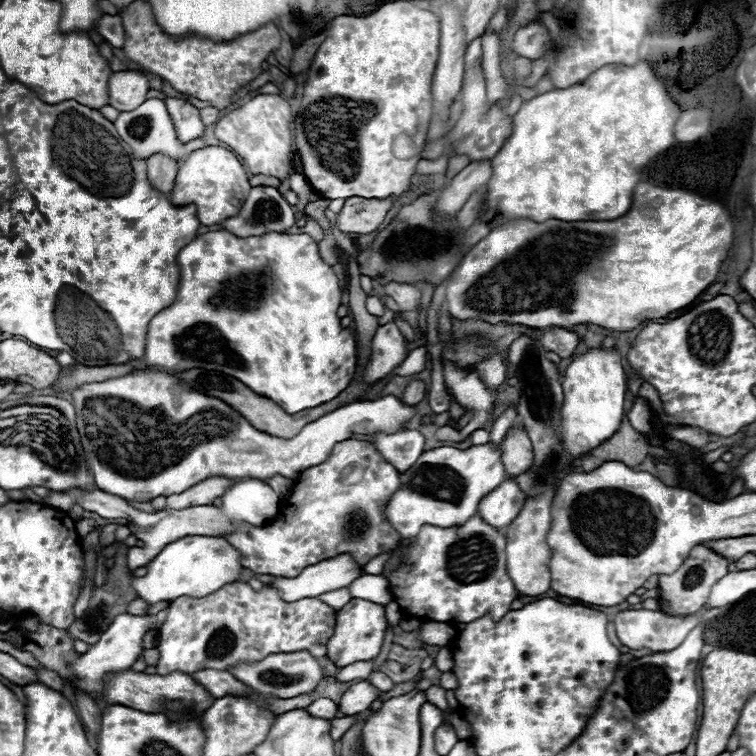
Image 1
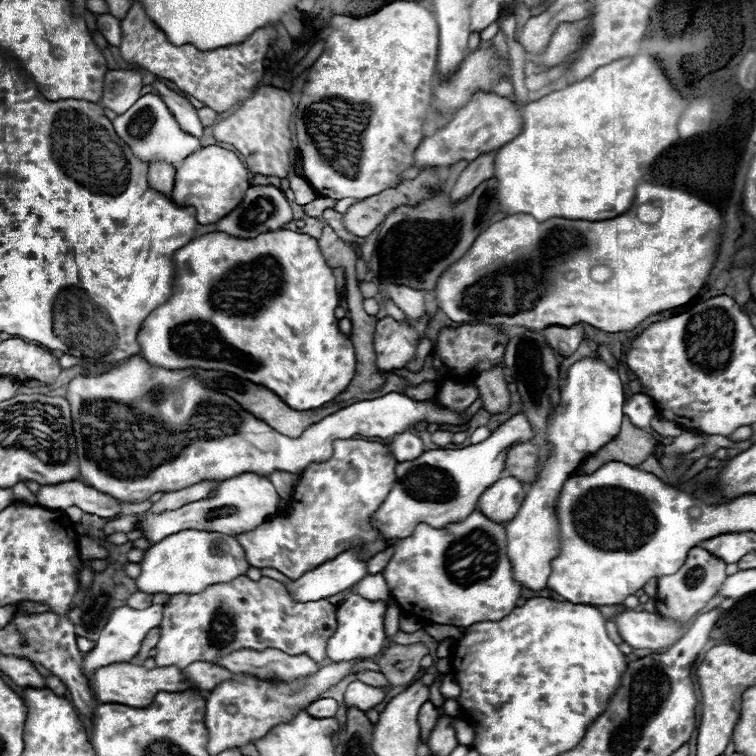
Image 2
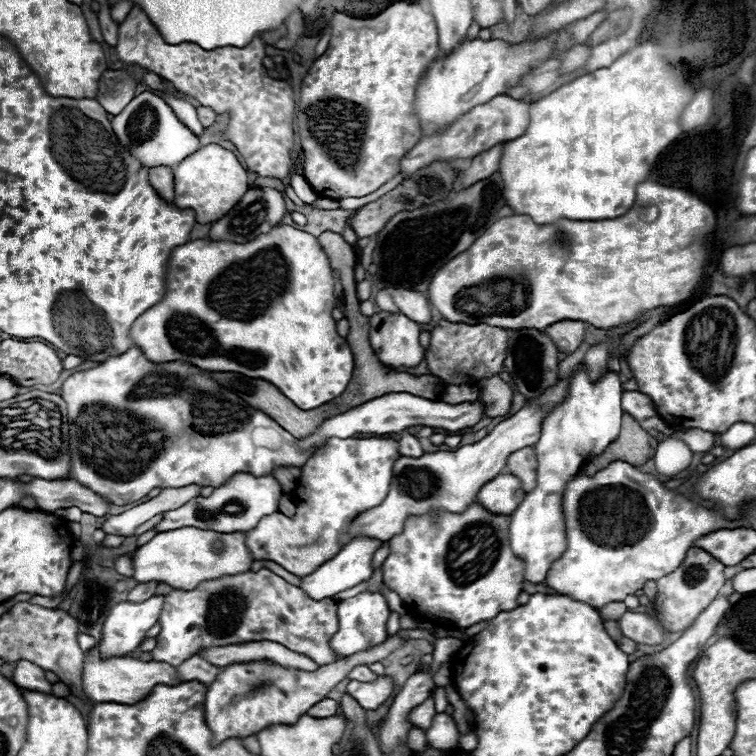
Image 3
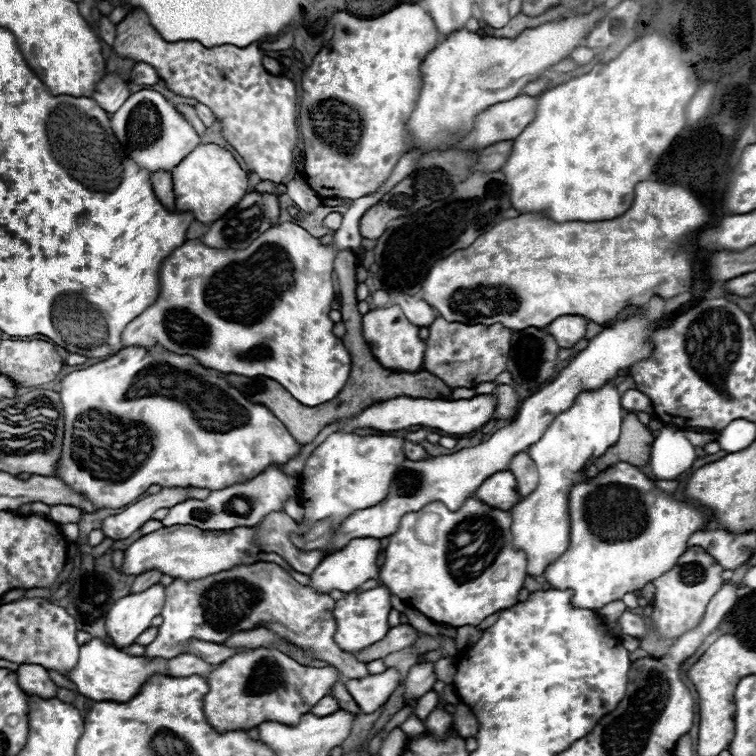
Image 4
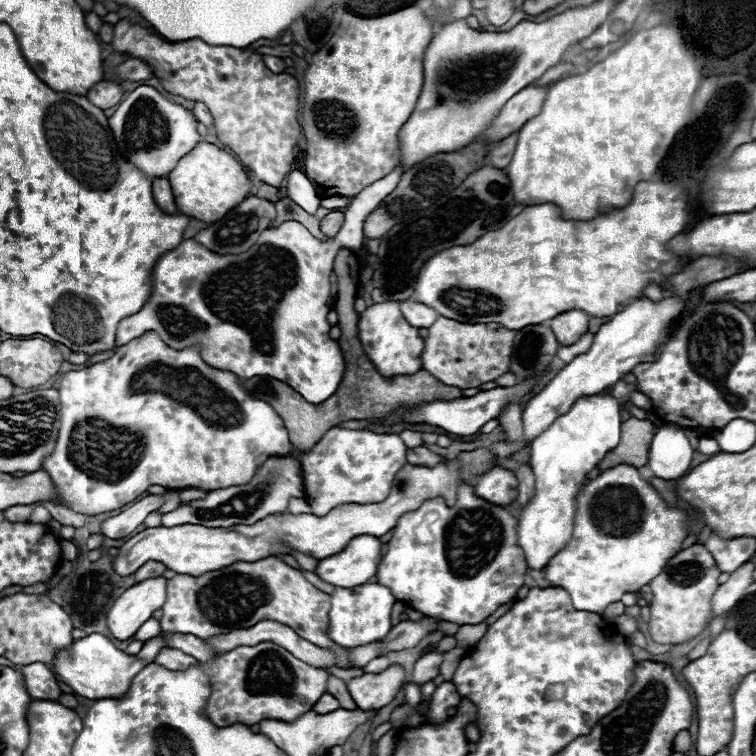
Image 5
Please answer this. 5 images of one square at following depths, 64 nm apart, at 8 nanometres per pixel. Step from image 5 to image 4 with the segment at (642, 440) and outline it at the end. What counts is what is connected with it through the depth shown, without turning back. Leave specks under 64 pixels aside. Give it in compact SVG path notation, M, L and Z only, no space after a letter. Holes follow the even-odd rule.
M626 414L622 424L620 440L608 448L604 456L600 456L592 466L588 466L584 472L586 476L596 476L598 472L606 470L608 466L616 462L628 462L632 466L644 466L650 460L650 448L652 448L654 436L648 426L644 426L636 414Z

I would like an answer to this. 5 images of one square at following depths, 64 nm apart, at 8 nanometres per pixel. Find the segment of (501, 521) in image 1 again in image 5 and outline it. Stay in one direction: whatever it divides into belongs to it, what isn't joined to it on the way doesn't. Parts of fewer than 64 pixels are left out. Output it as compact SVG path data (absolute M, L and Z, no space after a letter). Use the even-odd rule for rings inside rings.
M494 466L478 478L474 492L478 496L484 496L484 500L492 500L492 504L508 506L518 496L516 486L518 486L518 480L516 480L514 472L510 472L502 466Z

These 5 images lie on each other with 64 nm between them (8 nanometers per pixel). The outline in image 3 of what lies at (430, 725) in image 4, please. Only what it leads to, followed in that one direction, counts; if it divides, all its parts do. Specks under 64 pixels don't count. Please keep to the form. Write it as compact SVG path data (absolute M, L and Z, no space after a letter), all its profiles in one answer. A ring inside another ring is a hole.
M442 712L432 718L432 726L426 730L426 738L428 744L432 744L434 748L456 748L460 734L452 716Z

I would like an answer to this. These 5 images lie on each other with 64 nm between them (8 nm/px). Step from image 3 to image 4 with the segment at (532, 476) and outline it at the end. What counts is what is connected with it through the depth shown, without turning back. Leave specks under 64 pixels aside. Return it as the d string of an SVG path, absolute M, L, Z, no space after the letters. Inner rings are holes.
M526 452L516 454L516 456L510 460L508 470L510 470L510 472L516 476L516 480L518 480L520 498L526 498L526 496L536 488L536 482L538 482L536 466L532 464L530 456L528 456Z

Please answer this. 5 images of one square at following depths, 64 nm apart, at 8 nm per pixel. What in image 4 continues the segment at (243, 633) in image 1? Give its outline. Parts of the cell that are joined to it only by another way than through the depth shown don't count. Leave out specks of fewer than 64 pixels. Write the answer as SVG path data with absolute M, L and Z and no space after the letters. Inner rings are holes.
M274 562L242 564L194 582L174 580L166 586L166 602L160 612L164 622L158 628L156 640L146 646L146 656L172 658L184 652L184 644L190 638L220 644L232 636L232 632L252 630L256 624L278 624L282 636L292 640L296 646L312 648L318 660L340 668L344 678L368 676L366 664L358 662L354 654L340 650L332 640L336 632L332 610L334 600L328 594L314 592L310 586L296 582L282 566Z

